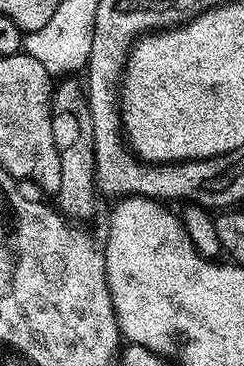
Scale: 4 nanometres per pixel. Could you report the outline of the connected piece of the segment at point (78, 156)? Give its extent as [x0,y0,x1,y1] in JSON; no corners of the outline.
[52,79,98,220]

